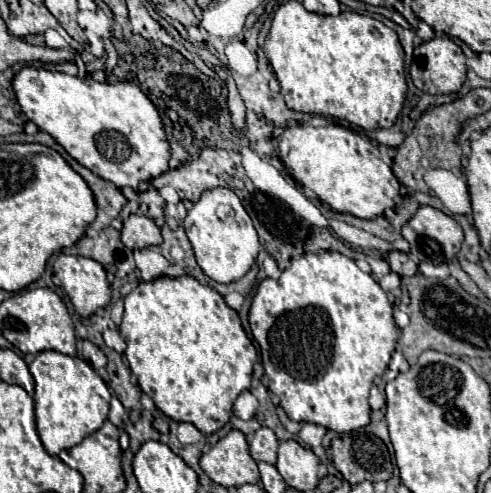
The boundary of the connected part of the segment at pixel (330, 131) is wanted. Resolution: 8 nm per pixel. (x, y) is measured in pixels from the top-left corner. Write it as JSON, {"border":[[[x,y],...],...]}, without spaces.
{"border":[[[338,124],[326,126],[286,126],[278,138],[280,160],[292,168],[294,178],[312,190],[322,202],[336,212],[358,218],[376,218],[386,208],[394,208],[394,198],[400,192],[400,182],[388,164],[382,162],[378,148],[358,132]]]}

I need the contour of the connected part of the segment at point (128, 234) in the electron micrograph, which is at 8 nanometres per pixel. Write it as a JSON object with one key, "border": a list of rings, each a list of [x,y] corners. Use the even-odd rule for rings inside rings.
{"border":[[[130,214],[122,228],[122,242],[126,244],[126,248],[158,246],[162,244],[162,234],[152,218]]]}

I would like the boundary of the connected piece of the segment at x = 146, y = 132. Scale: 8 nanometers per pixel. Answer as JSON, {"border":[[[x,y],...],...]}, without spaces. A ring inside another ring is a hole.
{"border":[[[24,66],[14,76],[12,88],[28,120],[42,132],[48,132],[78,164],[118,188],[136,188],[138,182],[146,182],[168,170],[170,146],[162,120],[136,84],[100,84],[92,78]]]}

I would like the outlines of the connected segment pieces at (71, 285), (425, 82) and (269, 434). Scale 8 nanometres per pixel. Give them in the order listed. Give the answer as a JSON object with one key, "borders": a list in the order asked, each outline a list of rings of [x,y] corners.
{"borders":[[[[60,254],[54,262],[54,276],[66,290],[74,310],[84,318],[110,302],[106,270],[92,258]]],[[[432,38],[414,48],[410,76],[428,94],[458,92],[466,80],[466,56],[450,38]]],[[[262,426],[254,432],[254,438],[250,440],[250,456],[260,462],[268,462],[268,464],[276,464],[276,450],[278,450],[278,440],[276,440],[276,434]]]]}

